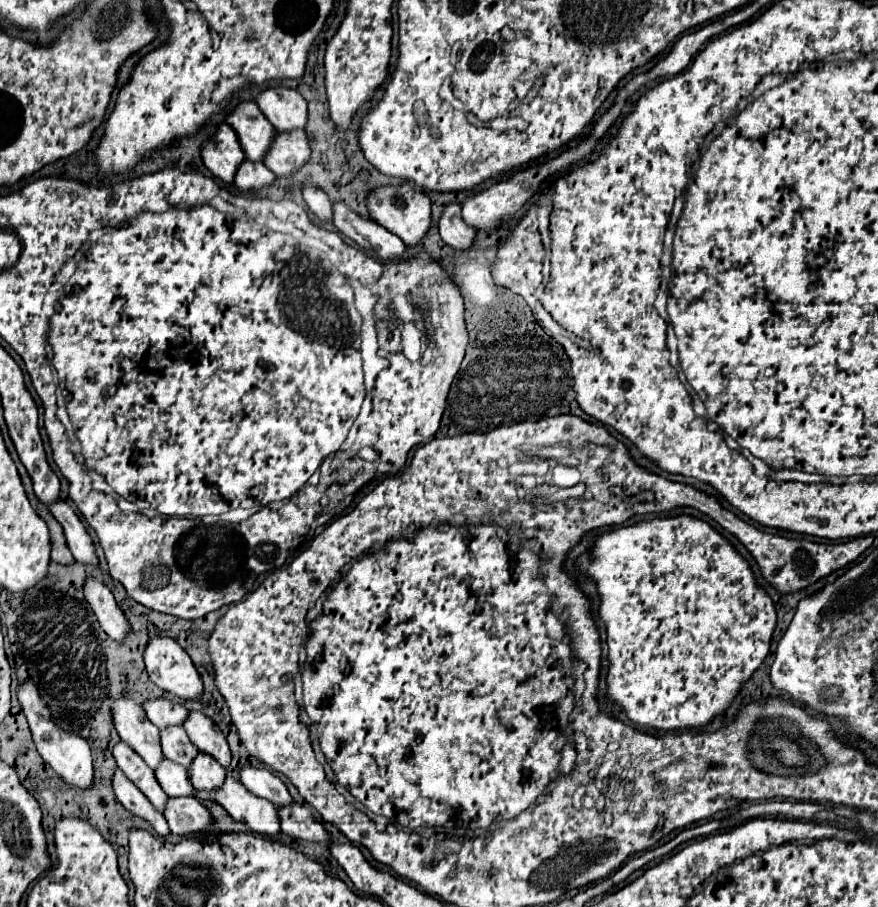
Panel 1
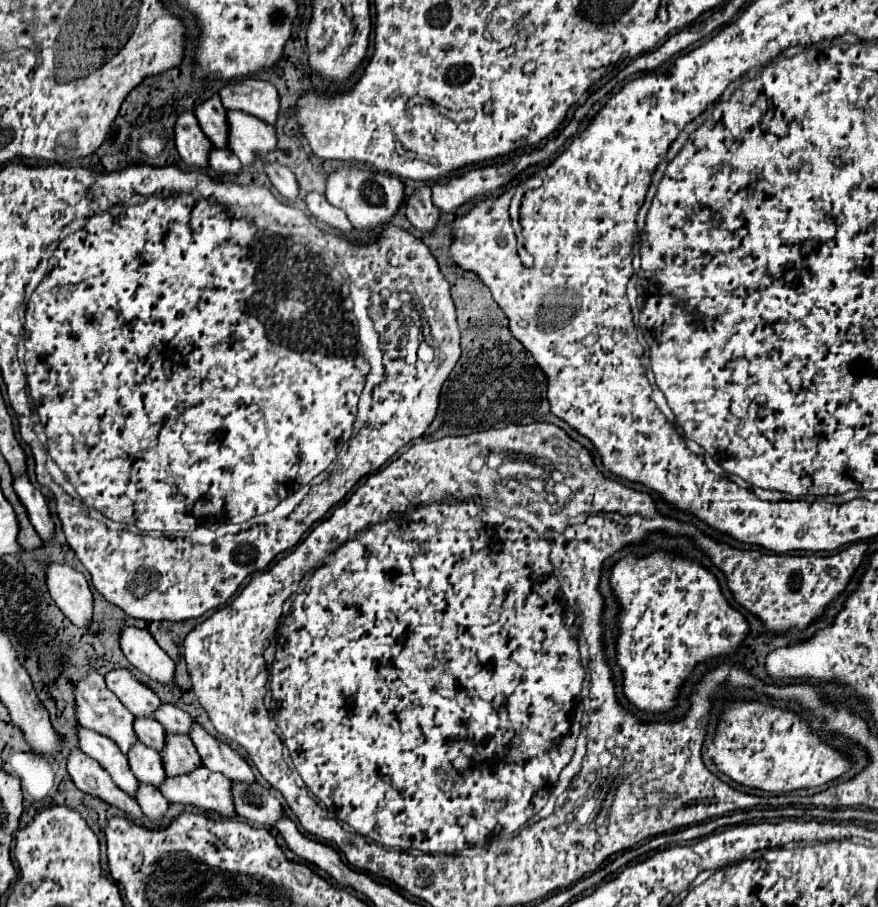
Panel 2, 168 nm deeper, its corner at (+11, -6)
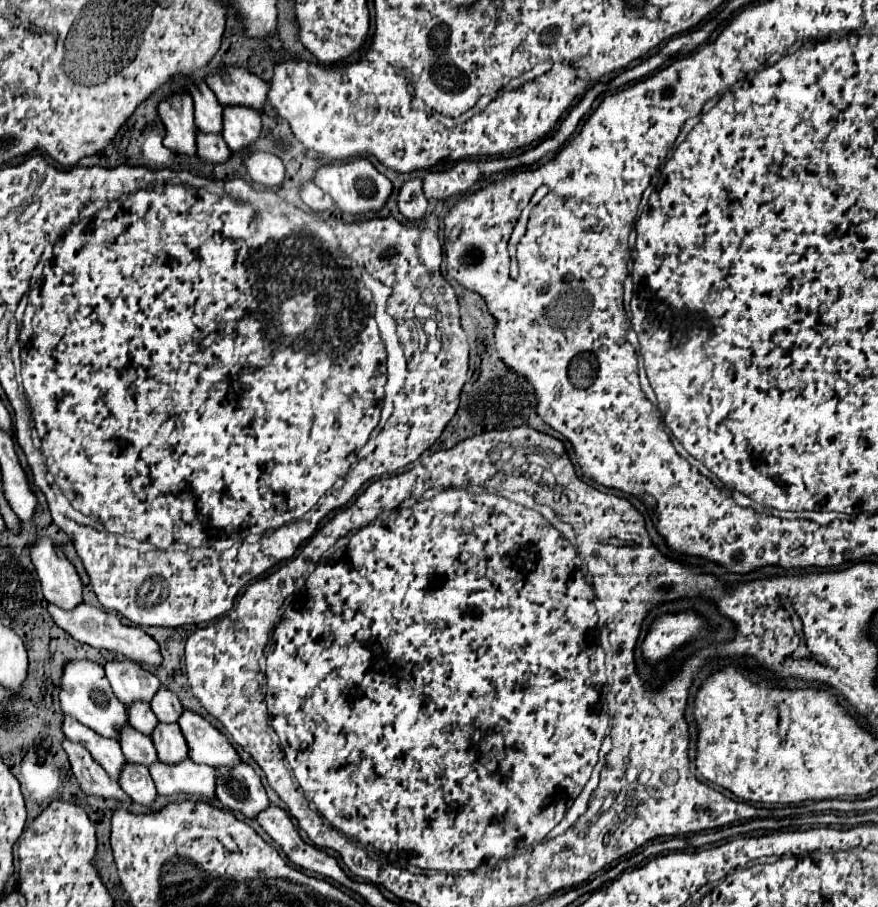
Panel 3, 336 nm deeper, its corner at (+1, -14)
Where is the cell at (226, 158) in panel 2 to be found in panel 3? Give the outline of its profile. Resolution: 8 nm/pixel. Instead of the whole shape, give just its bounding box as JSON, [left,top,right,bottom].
[197,133,231,163]

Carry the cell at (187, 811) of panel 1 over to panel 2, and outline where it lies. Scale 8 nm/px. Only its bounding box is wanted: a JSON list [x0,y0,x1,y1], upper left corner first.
[135,783,167,821]

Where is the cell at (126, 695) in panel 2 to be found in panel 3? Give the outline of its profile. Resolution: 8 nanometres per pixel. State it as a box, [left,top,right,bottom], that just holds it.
[105,661,159,707]

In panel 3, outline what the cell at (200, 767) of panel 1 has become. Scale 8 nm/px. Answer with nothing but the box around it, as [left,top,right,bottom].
[151,723,189,763]

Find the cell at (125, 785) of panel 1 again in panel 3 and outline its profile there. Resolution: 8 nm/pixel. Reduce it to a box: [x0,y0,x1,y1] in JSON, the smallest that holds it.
[63,741,131,803]

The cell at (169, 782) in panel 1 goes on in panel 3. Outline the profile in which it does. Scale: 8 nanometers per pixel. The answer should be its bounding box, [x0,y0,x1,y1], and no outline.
[121,727,157,767]

